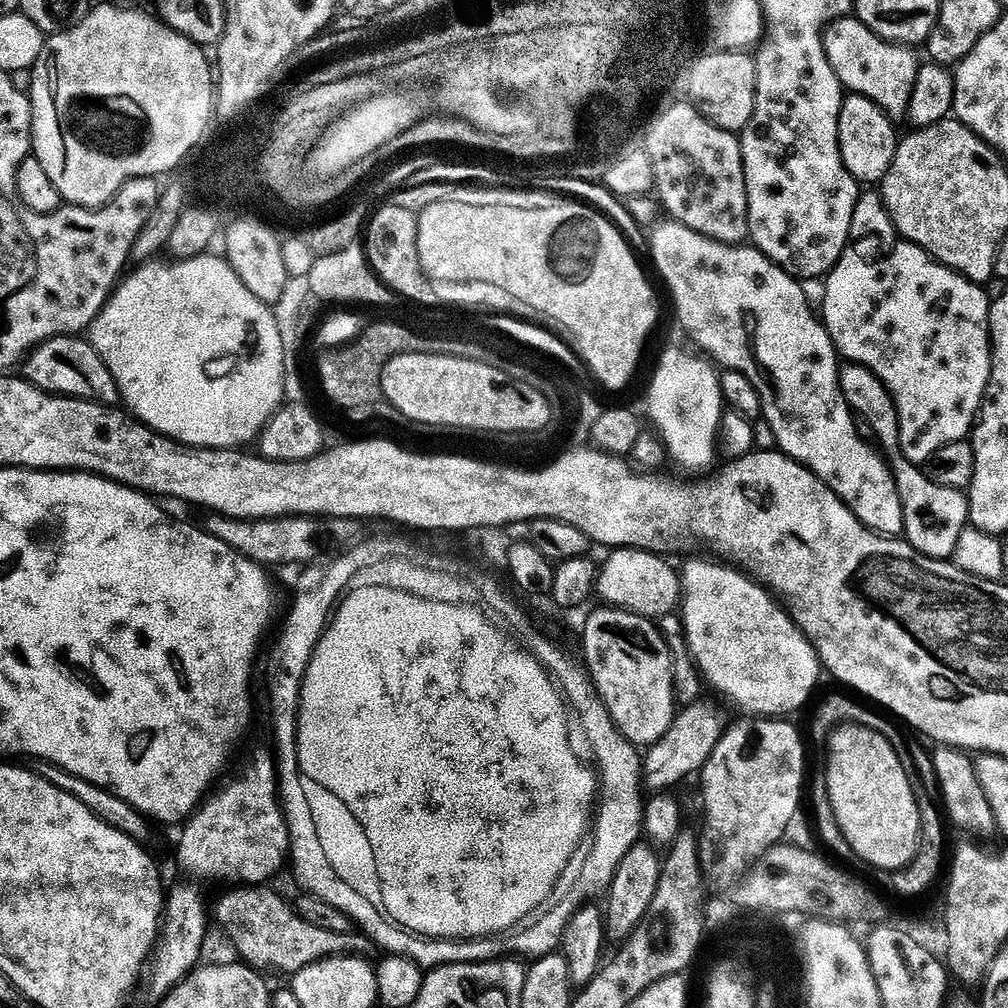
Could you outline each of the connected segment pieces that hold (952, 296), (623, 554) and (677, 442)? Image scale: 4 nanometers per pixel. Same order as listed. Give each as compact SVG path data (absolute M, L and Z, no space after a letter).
M900 242L896 246L897 248L889 256L884 256L881 260L867 260L866 257L852 252L853 250L845 251L840 261L833 266L823 281L825 284L822 323L827 328L837 353L845 361L869 368L888 388L888 392L896 404L897 418L900 419L900 438L904 443L904 456L915 466L924 466L942 446L948 446L950 442L968 440L972 425L980 415L980 403L984 401L984 390L988 385L992 369L992 337L988 335L990 296L984 293L985 289L981 285L967 280L965 276L958 274L953 268L946 267L945 264L939 264L929 252L922 250L918 245Z
M618 548L607 553L608 561L602 564L596 578L594 589L597 597L601 596L605 605L613 608L622 608L626 612L633 612L639 616L648 616L648 608L656 608L660 616L672 612L681 607L682 604L682 576L670 565L664 564L656 572L656 596L648 596L648 587L652 580L648 577L649 553L641 548Z
M680 348L661 354L660 365L648 388L648 416L656 427L654 432L663 451L672 455L673 462L700 472L716 460L720 419L724 417L726 405L720 393L717 369L703 355L695 355Z

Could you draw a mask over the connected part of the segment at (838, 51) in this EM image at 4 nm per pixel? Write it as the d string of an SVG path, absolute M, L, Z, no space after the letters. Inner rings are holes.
M852 14L829 24L824 30L823 41L824 53L830 62L830 66L834 70L834 74L838 74L841 84L849 93L870 98L870 102L877 104L893 118L903 117L907 113L918 71L916 56L912 53L915 51L911 47L891 44L890 41L882 39Z

